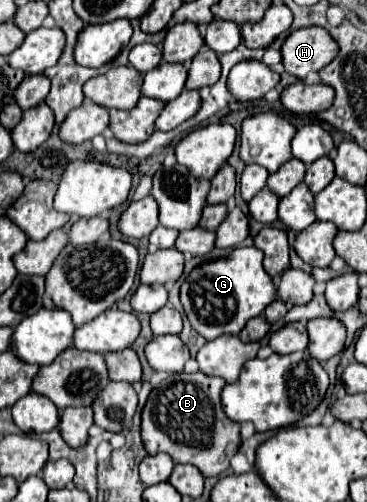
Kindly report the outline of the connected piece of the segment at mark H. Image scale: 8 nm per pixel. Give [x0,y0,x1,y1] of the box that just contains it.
[282,27,338,81]

